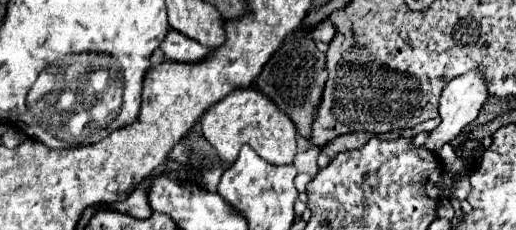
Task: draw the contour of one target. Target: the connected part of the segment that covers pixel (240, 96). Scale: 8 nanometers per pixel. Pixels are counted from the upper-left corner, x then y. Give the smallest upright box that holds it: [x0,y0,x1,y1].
[200,87,296,165]

